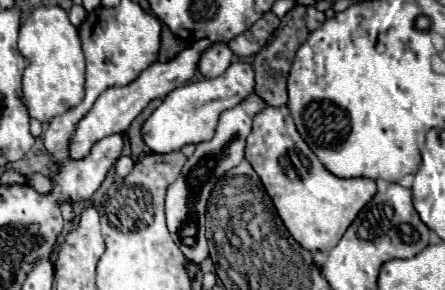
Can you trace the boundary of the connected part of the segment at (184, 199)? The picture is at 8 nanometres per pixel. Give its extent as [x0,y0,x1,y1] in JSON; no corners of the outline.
[166,95,266,263]

